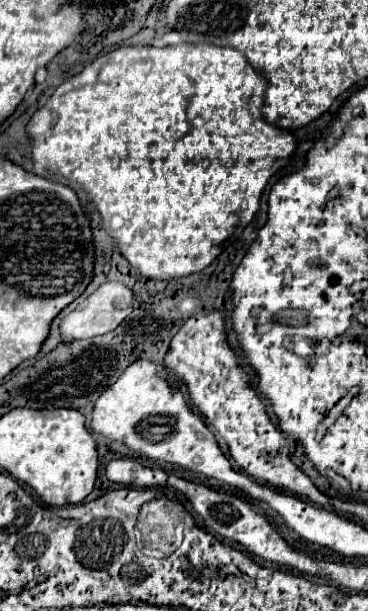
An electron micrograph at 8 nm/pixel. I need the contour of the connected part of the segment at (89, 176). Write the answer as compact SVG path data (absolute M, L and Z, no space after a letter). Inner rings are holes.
M182 43L182 45L168 45L168 47L120 47L120 49L114 49L114 51L106 53L106 55L102 55L102 57L98 57L98 59L96 59L94 63L90 63L82 73L78 73L78 75L66 79L66 81L52 93L52 97L46 101L46 105L44 105L42 109L38 109L38 111L32 115L32 119L30 119L28 125L26 125L26 133L28 133L28 139L30 139L30 143L32 143L32 161L34 161L36 165L42 165L42 167L54 171L54 173L60 173L62 177L66 177L68 181L76 183L80 189L84 189L84 191L90 195L92 203L96 205L96 209L98 209L98 213L100 213L100 217L102 217L102 227L104 227L104 231L118 243L120 253L130 261L132 267L136 267L138 271L142 271L144 277L150 277L150 279L176 279L176 277L184 277L184 275L190 275L190 273L198 273L198 271L202 271L204 267L208 267L208 265L222 253L222 243L234 233L238 221L240 221L240 219L246 219L246 221L252 219L252 215L254 215L254 213L258 211L258 207L260 207L260 195L262 195L262 191L264 191L268 179L270 179L274 173L278 173L282 167L286 167L286 165L290 163L292 153L294 153L294 147L296 147L296 145L294 145L294 137L292 137L290 131L282 131L282 129L270 127L268 123L262 123L260 109L262 109L262 103L264 103L264 91L266 91L266 81L264 81L264 77L262 77L258 71L254 71L254 69L246 63L246 57L244 57L240 51L234 51L232 47L216 47L216 45L204 45L204 43L198 43L198 45Z

